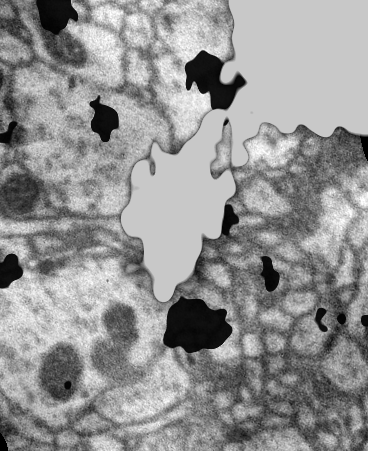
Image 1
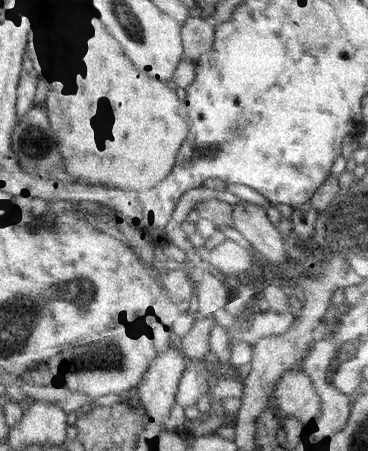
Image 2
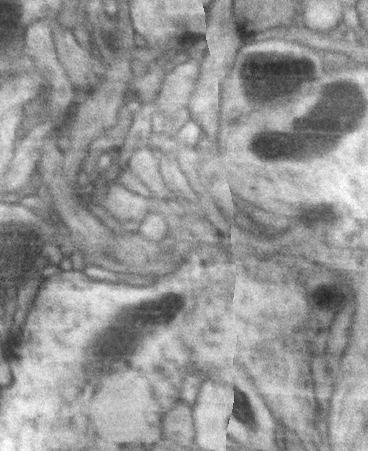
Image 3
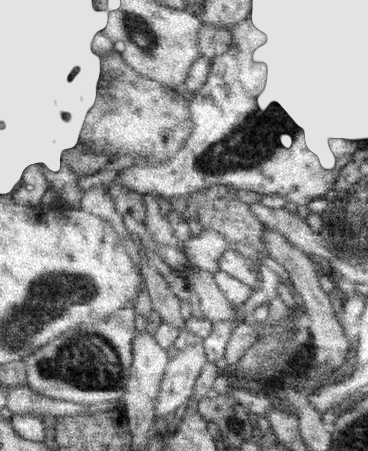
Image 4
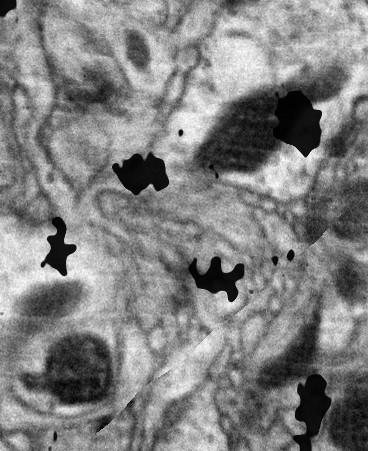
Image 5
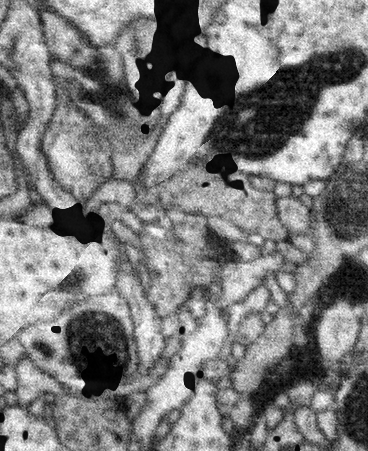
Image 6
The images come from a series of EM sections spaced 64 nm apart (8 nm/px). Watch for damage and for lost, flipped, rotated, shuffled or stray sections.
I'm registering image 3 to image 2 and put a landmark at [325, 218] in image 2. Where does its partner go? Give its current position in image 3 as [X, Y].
[26, 264]

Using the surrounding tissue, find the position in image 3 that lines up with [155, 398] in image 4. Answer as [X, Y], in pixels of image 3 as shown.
[207, 71]

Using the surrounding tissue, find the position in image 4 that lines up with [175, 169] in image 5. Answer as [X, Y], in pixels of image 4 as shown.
[184, 168]

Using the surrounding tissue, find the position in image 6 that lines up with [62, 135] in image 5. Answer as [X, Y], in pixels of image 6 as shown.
[62, 142]

